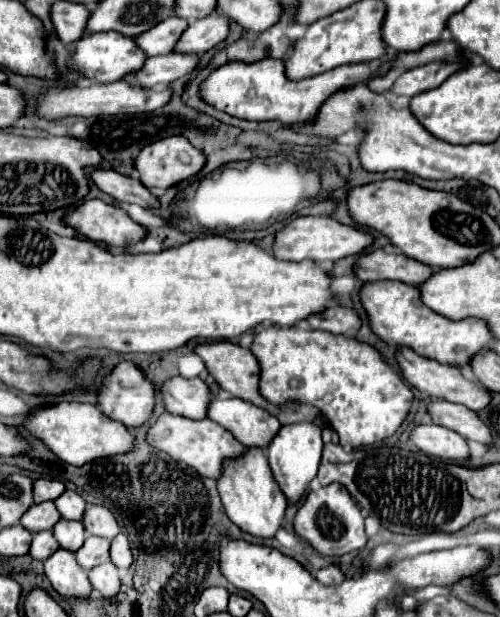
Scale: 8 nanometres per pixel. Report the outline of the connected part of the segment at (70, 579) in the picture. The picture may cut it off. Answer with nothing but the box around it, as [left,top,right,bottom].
[44,550,92,598]

